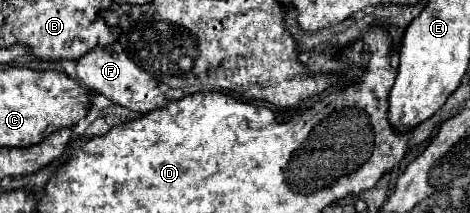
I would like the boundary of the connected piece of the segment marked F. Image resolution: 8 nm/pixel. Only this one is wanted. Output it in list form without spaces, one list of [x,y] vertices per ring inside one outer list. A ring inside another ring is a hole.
[[[119,43],[109,45],[109,49],[93,49],[85,57],[77,59],[77,81],[85,89],[95,89],[97,93],[105,95],[107,99],[119,103],[121,107],[127,107],[137,113],[149,113],[153,109],[159,109],[167,105],[167,97],[163,95],[161,85],[151,77],[147,71],[139,69],[125,53],[125,49]]]

